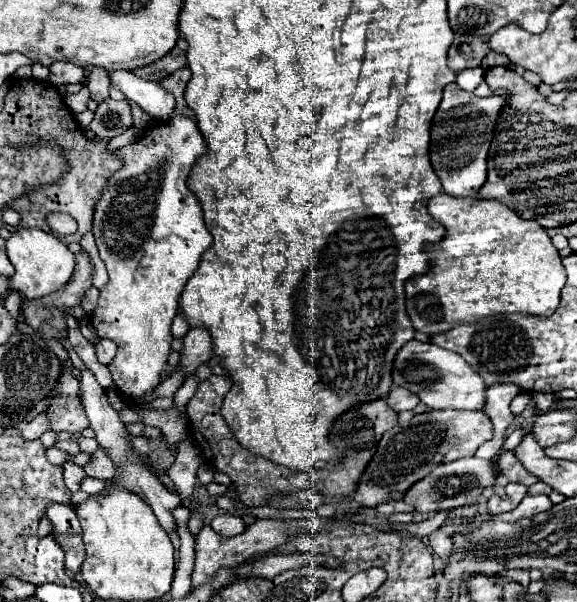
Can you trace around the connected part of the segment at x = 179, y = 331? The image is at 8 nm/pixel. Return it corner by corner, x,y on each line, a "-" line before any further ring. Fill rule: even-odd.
179,312
179,314
175,316
175,320
173,320
173,326
171,326
171,334
173,334
173,338
183,338
183,336
187,334
187,330
189,330
189,326
187,326
187,322
185,322
183,314

